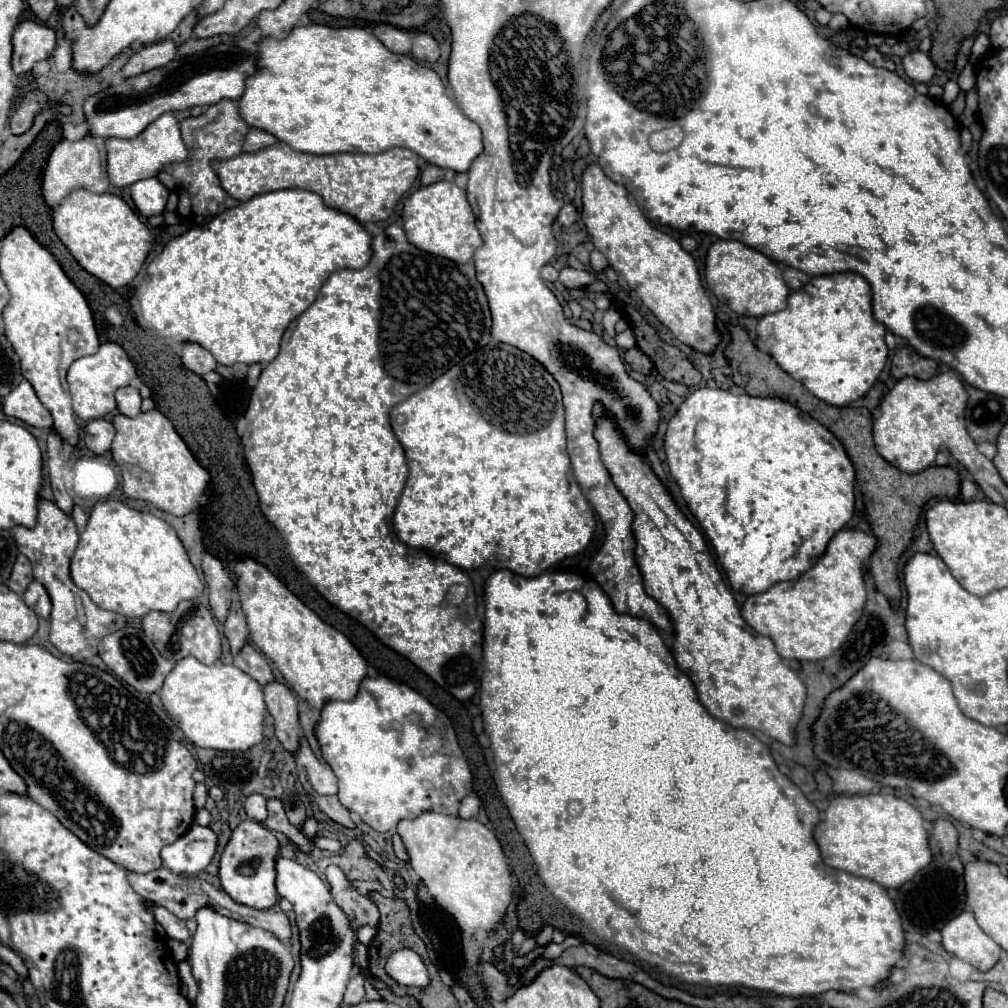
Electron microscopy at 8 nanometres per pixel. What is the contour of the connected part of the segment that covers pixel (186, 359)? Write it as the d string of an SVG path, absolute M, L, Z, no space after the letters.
M183 344L183 366L199 376L207 374L207 372L213 372L217 368L217 362L215 358L205 350L201 348L199 344Z

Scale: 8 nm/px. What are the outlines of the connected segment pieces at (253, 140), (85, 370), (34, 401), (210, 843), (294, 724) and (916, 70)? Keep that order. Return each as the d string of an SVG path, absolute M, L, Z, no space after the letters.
M251 128L249 134L245 136L245 144L243 144L243 150L245 152L257 152L261 148L267 148L271 144L275 144L277 138L265 130L257 130L257 128Z
M105 342L105 344L101 344L97 354L75 360L67 372L67 384L69 384L71 398L73 398L75 414L87 422L87 420L103 418L105 414L115 412L115 408L117 408L115 390L121 386L129 386L135 376L137 376L135 366L131 364L125 350L115 342Z
M23 380L7 398L3 398L3 412L35 428L51 428L53 424L49 410L39 402L33 386L27 380Z
M193 824L193 828L161 850L163 866L173 874L197 874L207 868L217 848L217 836L211 828Z
M277 680L265 684L263 692L265 692L267 710L275 718L275 734L277 734L279 742L289 752L295 752L299 748L301 724L299 724L297 700L295 700L293 692Z
M909 52L905 58L903 58L903 68L905 68L905 74L915 80L915 82L923 82L923 84L929 84L929 80L933 78L935 74L935 64L931 62L931 58L923 52Z

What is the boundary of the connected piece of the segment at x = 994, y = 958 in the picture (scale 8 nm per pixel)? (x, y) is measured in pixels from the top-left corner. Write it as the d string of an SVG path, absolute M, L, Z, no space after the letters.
M967 889L963 911L965 912L961 912L943 926L943 948L949 954L955 954L961 960L969 962L979 972L987 972L999 962L1001 946L979 928L973 912L967 906Z

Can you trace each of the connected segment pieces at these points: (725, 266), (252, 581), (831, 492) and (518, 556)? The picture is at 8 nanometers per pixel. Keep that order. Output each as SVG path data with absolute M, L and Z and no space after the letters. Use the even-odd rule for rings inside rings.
M719 240L715 242L705 260L705 280L711 292L725 300L727 306L743 316L761 318L765 314L779 312L787 306L789 288L783 280L783 272L779 266L775 266L767 256L759 254L757 250L751 250L749 246L743 246L743 242L735 240Z
M247 558L237 562L235 572L239 576L239 600L247 618L251 642L273 660L277 670L287 680L289 688L295 690L295 694L315 710L321 710L331 700L353 700L357 696L361 680L367 676L367 662L361 656L361 652L351 644L351 640L333 626L325 624L311 608L307 608L293 592L289 592L289 588L279 578L275 578L263 564Z
M699 388L693 394L687 396L687 400L681 404L677 414L671 418L667 426L665 436L665 452L669 462L671 477L679 484L681 496L687 502L691 514L701 524L704 534L709 538L713 550L717 556L717 562L722 566L727 580L733 590L753 596L769 590L777 582L785 580L797 580L803 572L813 568L813 564L825 554L829 540L851 520L855 510L855 470L851 460L847 458L847 452L843 450L841 442L819 422L815 422L811 416L803 416L801 410L789 402L783 402L779 398L753 398L753 396L735 396L725 390L715 388Z
M491 342L483 352L481 352L481 362L475 364L459 364L453 366L447 374L439 376L435 382L425 386L419 394L411 394L407 400L397 404L391 410L391 426L393 432L397 434L401 446L405 448L407 456L407 466L409 466L409 478L403 488L403 494L399 498L399 504L393 514L393 528L397 538L411 546L411 548L421 548L433 556L443 558L445 562L461 568L461 570L473 570L481 566L489 566L495 570L511 570L521 576L539 576L541 572L549 570L557 562L577 556L583 552L595 532L595 518L591 514L591 506L585 500L579 484L575 478L571 478L571 464L569 464L569 454L565 448L565 420L563 420L563 402L561 402L561 390L555 378L529 354L521 352L515 346L501 344L501 342ZM531 412L531 420L537 424L531 428L521 426L521 414Z

